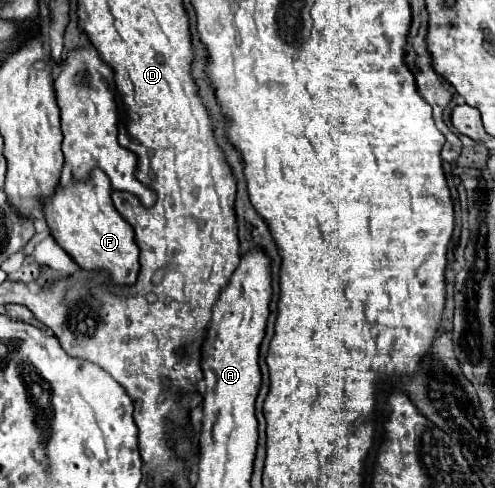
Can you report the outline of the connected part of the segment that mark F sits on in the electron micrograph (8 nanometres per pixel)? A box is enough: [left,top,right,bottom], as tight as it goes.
[43,169,139,285]

